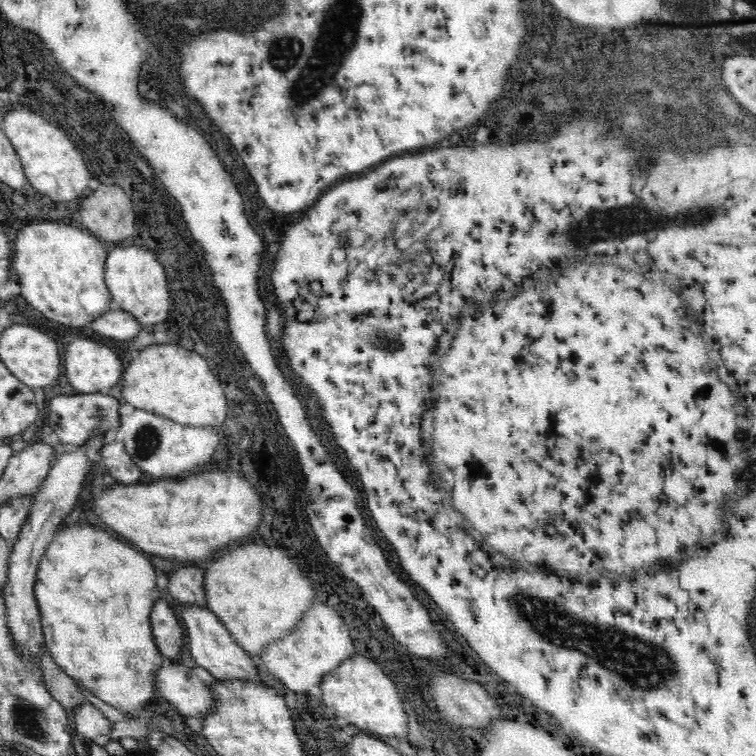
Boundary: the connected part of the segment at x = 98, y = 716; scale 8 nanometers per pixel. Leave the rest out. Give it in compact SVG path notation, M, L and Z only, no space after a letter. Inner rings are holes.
M82 701L76 708L75 725L77 732L88 742L100 734L110 735L112 732L112 720L109 720L104 714L92 705L89 701Z

